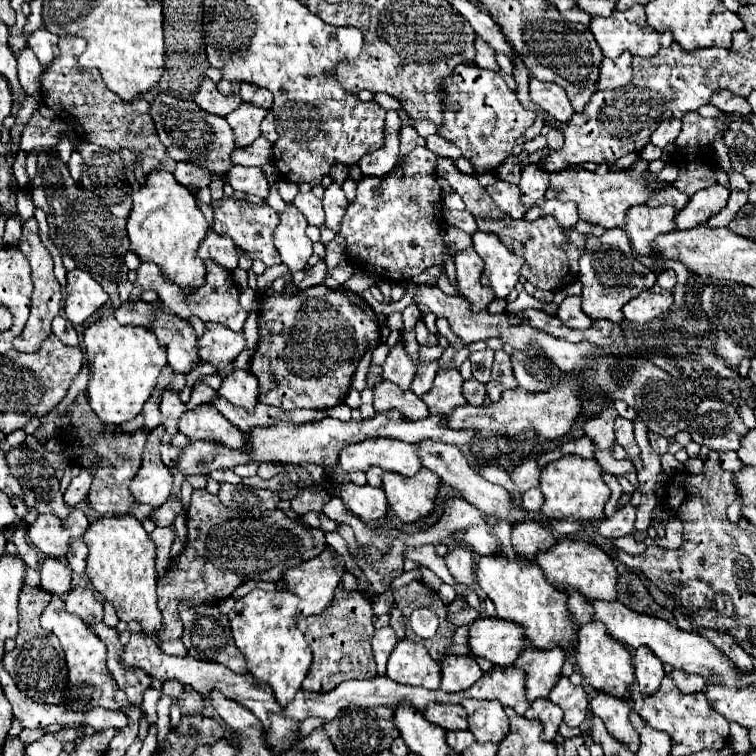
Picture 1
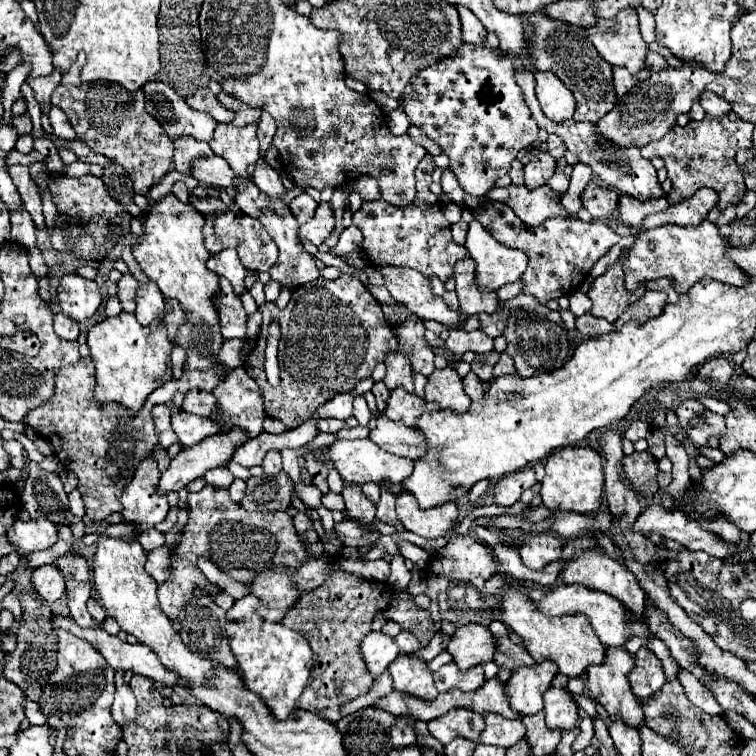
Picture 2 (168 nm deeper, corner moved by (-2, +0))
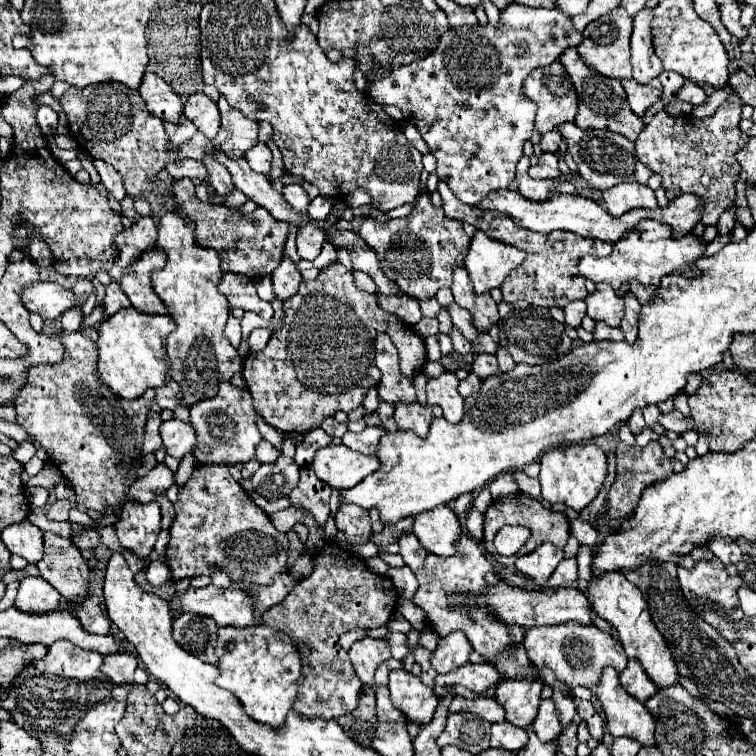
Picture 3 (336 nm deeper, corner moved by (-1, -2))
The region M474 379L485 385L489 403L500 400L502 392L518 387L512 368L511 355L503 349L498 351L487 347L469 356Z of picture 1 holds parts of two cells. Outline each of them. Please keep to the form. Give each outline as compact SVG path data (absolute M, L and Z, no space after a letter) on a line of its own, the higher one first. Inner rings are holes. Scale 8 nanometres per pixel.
M487 347L485 350L473 352L469 356L473 377L483 385L487 384L490 380L494 355L495 351Z
M503 349L495 351L490 380L485 387L489 403L496 403L500 400L502 392L505 390L518 387L512 368L511 355L506 354Z

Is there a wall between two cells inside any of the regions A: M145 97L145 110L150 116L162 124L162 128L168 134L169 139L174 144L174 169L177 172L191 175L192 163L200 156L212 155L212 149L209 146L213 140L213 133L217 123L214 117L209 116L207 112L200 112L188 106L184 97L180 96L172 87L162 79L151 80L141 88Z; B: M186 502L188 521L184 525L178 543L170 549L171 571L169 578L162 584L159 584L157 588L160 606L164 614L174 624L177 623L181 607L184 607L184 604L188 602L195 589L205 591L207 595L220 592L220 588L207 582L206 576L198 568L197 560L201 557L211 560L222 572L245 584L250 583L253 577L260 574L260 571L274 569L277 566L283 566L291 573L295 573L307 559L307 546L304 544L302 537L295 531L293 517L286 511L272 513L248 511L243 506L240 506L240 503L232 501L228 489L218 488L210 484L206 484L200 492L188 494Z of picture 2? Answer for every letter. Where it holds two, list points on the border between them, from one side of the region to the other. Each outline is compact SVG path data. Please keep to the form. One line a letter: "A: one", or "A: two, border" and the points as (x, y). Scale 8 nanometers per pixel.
A: two, border (172, 140), (180, 135), (191, 135), (208, 143)
B: one

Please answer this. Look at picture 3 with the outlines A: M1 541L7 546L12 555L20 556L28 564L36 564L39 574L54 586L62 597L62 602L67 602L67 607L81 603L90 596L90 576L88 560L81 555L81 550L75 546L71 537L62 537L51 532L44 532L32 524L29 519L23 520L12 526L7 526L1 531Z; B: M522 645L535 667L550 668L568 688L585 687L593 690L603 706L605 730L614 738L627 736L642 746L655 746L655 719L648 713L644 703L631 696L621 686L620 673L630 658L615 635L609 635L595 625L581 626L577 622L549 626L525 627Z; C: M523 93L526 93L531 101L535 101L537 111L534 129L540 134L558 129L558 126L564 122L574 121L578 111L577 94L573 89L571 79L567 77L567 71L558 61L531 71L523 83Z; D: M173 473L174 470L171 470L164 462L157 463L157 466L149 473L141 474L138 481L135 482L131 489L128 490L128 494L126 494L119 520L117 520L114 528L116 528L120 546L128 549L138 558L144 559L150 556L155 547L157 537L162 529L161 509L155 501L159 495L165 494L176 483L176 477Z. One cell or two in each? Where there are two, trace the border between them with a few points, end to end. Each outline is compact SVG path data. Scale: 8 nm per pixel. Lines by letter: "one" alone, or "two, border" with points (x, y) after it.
A: two, border (44, 532), (42, 534), (43, 554), (36, 564)
B: two, border (619, 673), (614, 667), (607, 666), (599, 675), (593, 689)
C: one
D: two, border (125, 502), (128, 499), (134, 499), (143, 503), (154, 502)

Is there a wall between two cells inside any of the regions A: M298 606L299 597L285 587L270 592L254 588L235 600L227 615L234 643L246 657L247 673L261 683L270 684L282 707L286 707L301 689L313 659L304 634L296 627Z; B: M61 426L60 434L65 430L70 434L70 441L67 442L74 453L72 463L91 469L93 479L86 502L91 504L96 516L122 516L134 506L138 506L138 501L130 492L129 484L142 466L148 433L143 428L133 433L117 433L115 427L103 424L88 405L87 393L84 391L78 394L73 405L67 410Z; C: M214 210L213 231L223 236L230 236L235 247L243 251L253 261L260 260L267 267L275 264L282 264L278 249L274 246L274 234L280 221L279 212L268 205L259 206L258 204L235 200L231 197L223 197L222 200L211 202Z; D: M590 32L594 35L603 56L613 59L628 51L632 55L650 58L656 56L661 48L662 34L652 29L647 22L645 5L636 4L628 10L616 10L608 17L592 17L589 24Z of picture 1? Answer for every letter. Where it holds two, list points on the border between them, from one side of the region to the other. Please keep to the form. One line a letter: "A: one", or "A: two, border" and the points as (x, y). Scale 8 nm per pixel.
A: one
B: one
C: one
D: one

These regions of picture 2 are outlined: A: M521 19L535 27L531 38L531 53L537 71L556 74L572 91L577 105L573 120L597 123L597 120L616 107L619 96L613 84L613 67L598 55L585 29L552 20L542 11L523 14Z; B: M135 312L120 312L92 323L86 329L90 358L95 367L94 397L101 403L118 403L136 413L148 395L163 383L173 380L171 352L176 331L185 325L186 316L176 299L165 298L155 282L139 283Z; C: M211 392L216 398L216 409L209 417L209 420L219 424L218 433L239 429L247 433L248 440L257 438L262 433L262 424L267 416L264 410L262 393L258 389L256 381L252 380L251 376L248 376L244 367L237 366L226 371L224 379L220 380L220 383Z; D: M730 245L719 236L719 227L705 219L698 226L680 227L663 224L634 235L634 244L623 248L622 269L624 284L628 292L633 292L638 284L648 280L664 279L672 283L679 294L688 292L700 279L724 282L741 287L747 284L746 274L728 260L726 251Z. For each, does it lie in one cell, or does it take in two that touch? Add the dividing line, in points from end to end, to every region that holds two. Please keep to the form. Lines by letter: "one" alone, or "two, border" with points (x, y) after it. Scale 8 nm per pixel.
A: one
B: two, border (135, 312), (135, 317), (142, 324), (158, 318), (173, 342)
C: one
D: one

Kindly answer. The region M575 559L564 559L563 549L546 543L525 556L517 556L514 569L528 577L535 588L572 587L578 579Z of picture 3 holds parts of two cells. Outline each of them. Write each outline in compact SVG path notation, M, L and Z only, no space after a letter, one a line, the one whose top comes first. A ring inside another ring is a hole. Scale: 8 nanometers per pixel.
M550 543L540 544L525 556L517 556L514 569L528 577L535 588L547 588L547 581L563 559L563 549Z
M576 558L563 559L557 565L554 572L552 572L549 581L547 581L547 588L562 588L575 586L578 579L578 567Z

